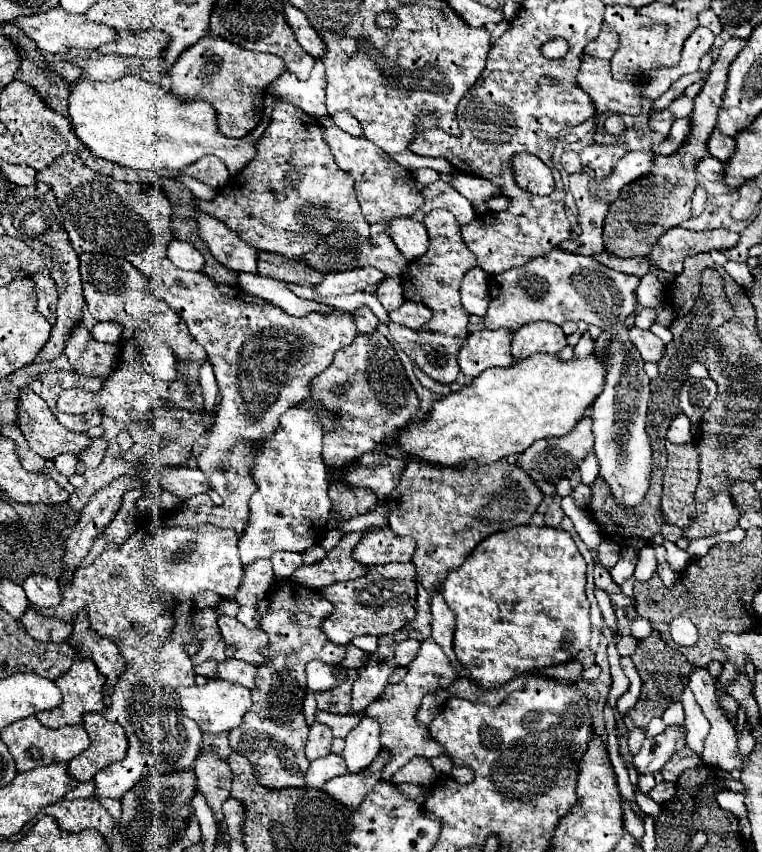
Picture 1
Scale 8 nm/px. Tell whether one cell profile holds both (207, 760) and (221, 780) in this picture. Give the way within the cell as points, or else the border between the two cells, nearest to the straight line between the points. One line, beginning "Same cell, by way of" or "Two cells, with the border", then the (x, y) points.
Same cell, by way of (221, 774)

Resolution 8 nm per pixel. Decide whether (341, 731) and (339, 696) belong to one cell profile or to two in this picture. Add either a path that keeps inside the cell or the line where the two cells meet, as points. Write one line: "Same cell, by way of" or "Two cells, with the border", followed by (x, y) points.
Two cells, with the border (318, 708), (320, 708), (322, 711), (329, 711), (330, 713), (338, 715), (353, 714)

